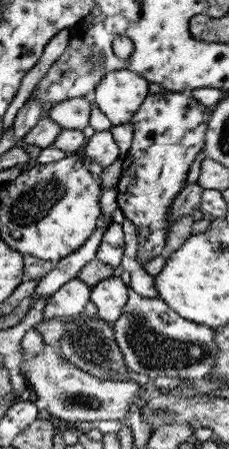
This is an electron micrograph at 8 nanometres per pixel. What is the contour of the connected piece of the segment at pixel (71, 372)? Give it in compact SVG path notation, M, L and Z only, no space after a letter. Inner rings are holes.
M49 343L45 344L43 352L35 358L22 348L22 361L20 372L25 378L28 388L33 391L33 396L47 402L49 418L60 419L63 424L71 422L94 420L121 420L128 418L131 406L135 400L140 399L143 388L139 383L129 381L112 381L101 379L75 367L57 356L55 348Z

